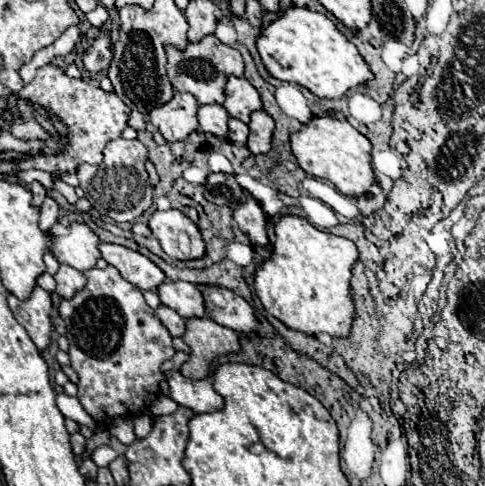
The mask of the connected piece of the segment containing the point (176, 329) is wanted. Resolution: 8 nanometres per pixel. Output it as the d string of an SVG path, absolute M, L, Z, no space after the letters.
M161 304L157 308L157 316L165 324L165 328L171 332L171 336L183 336L185 334L185 318L181 318L173 308Z

